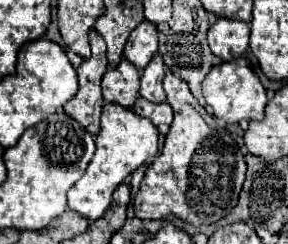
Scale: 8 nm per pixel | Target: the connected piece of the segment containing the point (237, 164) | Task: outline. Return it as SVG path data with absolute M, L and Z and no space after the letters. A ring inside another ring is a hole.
M165 74L167 102L173 108L173 124L157 160L147 168L133 210L141 220L161 220L169 214L193 224L215 224L237 204L245 180L245 158L229 134L215 132L193 108L195 98L189 86L175 74Z

